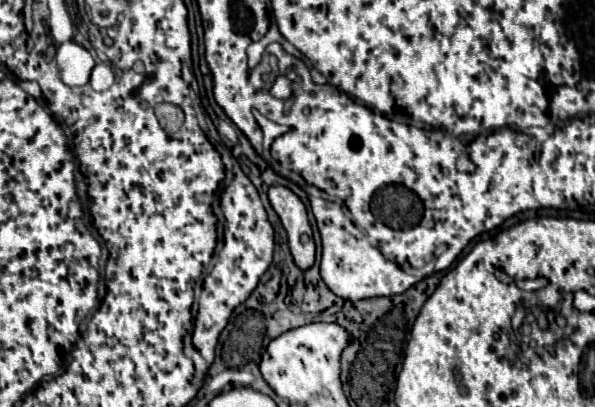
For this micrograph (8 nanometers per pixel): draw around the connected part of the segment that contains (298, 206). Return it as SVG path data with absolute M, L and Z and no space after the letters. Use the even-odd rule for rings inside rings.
M270 187L268 191L270 205L278 213L286 233L288 233L288 247L292 253L294 263L306 271L314 265L314 239L312 227L308 223L308 213L304 203L286 187Z

